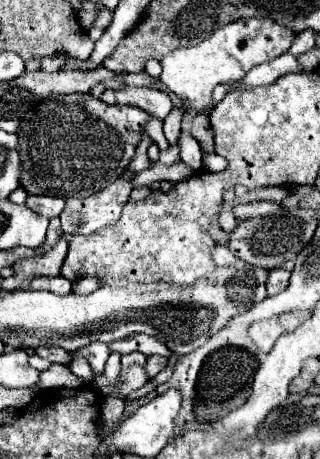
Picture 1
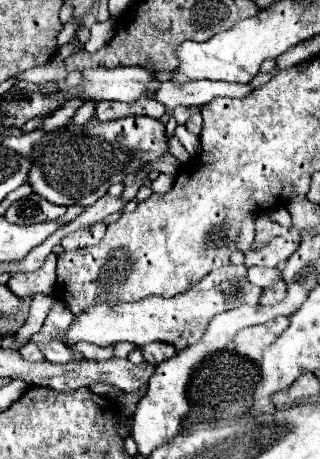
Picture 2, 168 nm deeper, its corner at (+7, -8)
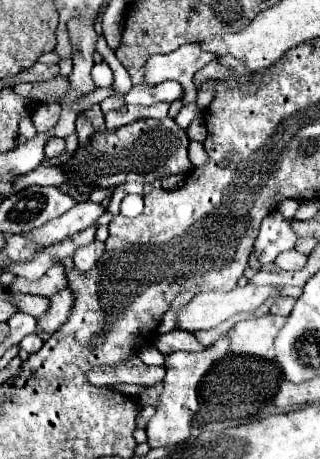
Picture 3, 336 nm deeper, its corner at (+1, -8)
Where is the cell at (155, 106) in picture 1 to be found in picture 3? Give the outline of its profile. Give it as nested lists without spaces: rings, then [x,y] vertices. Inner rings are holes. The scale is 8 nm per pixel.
[[[127,104],[127,106],[119,108],[119,110],[107,112],[105,114],[105,126],[109,130],[115,130],[115,128],[121,128],[121,126],[131,124],[135,120],[141,120],[141,118],[165,118],[167,110],[169,110],[169,104],[155,104],[155,106]]]

